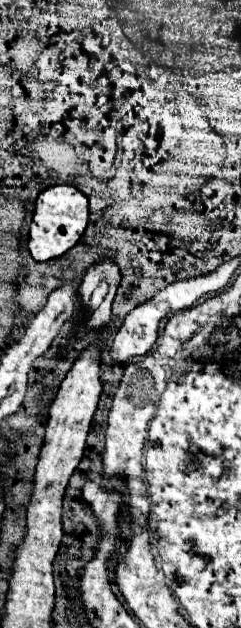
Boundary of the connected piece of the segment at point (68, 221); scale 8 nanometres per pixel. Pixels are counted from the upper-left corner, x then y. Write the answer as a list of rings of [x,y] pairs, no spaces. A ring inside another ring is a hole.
[[[53,185],[39,193],[35,201],[35,213],[29,227],[29,253],[35,261],[47,261],[63,255],[83,235],[89,221],[87,197],[73,185]]]

